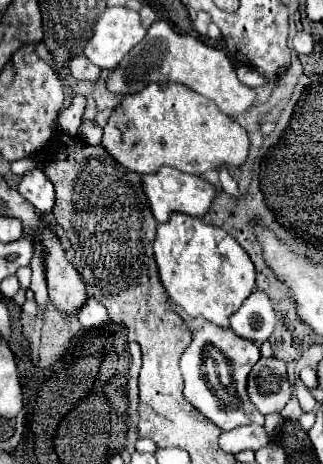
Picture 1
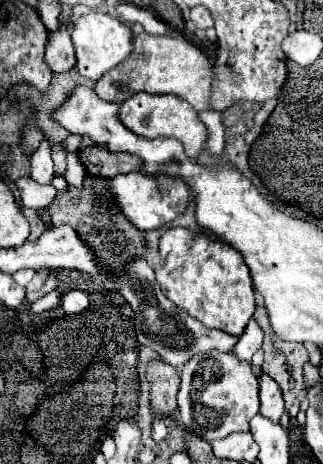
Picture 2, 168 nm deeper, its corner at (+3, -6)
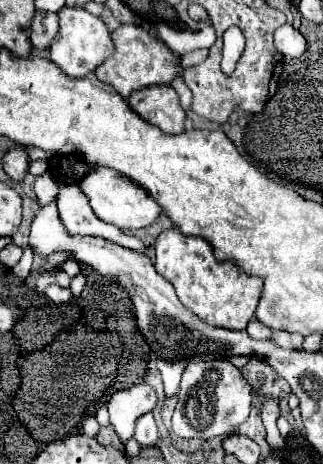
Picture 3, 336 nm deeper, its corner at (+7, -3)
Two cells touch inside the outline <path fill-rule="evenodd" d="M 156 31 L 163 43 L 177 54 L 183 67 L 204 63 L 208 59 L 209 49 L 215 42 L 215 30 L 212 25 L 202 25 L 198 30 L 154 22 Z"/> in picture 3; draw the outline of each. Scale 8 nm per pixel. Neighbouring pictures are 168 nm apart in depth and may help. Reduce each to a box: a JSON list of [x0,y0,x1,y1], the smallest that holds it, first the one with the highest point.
[[154,22,215,58],[181,49,209,67]]

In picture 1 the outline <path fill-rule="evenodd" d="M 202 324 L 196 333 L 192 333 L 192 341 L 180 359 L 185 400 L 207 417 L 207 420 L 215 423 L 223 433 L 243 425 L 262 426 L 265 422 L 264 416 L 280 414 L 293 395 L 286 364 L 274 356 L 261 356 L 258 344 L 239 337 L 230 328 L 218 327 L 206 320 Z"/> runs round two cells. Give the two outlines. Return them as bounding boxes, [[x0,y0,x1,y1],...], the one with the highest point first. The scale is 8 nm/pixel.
[[180,320,265,432],[247,356,292,416]]

